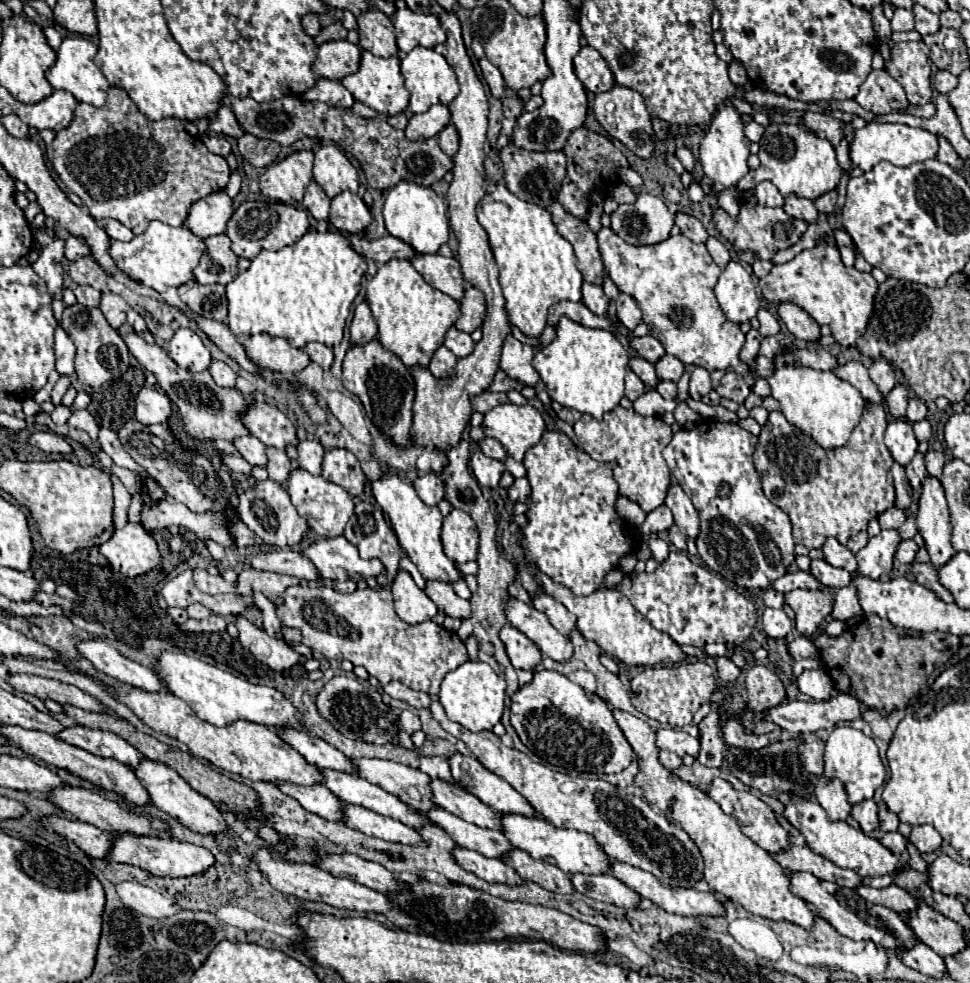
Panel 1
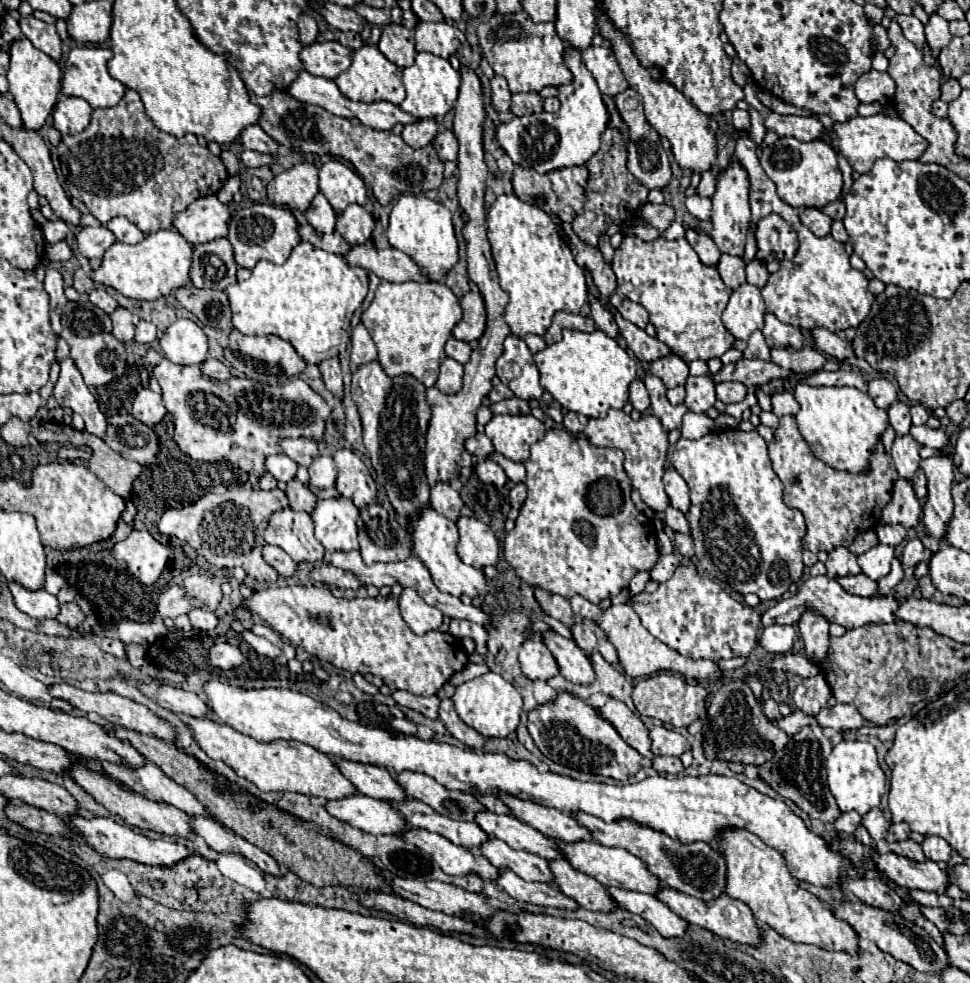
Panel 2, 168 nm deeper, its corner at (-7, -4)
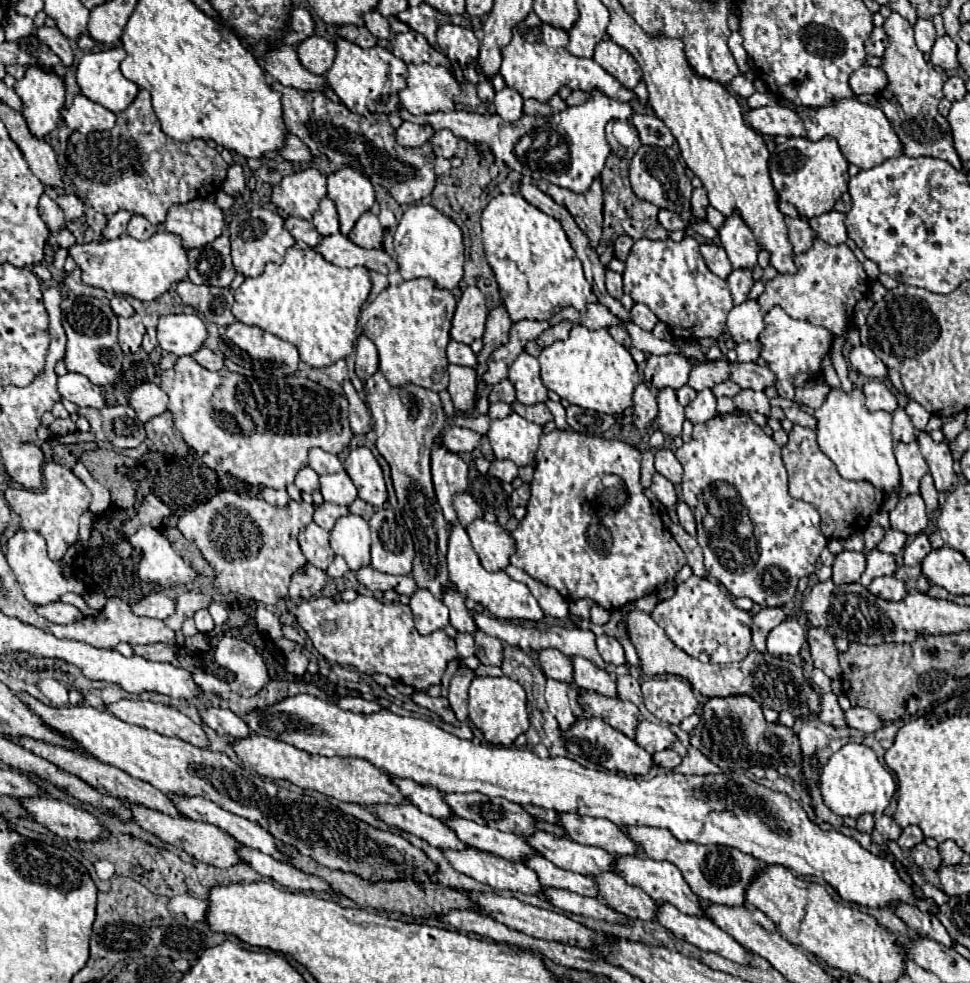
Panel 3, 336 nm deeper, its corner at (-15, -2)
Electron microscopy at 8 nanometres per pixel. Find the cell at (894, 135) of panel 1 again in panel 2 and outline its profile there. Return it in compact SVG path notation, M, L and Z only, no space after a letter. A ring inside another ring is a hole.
M885 114L855 116L855 118L849 118L847 122L835 122L831 128L825 128L823 140L827 140L841 156L845 156L851 168L859 174L869 172L873 162L879 158L891 158L895 162L919 160L919 156L923 154L923 148L927 148L927 142L907 122Z

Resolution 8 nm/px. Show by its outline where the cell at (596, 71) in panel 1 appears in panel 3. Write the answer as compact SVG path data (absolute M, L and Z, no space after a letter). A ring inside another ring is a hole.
M603 40L595 46L593 60L615 80L619 80L627 90L633 90L641 80L641 68L633 60L633 56L611 40Z

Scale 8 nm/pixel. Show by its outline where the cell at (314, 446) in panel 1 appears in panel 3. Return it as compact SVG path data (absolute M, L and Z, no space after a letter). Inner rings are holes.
M345 470L335 472L335 474L323 474L319 478L319 484L321 484L323 498L329 502L349 506L357 498L357 490Z

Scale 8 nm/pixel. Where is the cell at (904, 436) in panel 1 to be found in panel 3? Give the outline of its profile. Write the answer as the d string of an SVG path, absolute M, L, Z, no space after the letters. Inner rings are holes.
M917 440L905 444L895 444L895 458L901 468L901 486L905 494L917 494L919 492L919 480L929 472L929 466L925 458L919 452Z

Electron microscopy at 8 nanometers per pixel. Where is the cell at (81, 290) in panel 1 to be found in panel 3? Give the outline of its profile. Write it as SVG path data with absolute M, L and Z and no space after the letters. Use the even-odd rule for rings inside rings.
M113 294L109 298L109 304L117 316L133 316L135 314L135 310L131 308L131 304L127 302L127 298L123 294Z

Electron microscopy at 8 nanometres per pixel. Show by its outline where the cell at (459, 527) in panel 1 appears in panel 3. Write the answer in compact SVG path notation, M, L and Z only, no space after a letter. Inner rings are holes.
M477 518L465 530L485 570L495 572L503 570L509 564L509 556L515 550L515 542L505 528L501 528L497 522L487 522L483 518Z

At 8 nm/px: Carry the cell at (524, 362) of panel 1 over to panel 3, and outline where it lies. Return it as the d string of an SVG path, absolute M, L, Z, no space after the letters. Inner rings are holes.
M525 350L509 366L509 380L517 390L517 400L523 404L537 404L547 400L547 388L539 378L539 360Z

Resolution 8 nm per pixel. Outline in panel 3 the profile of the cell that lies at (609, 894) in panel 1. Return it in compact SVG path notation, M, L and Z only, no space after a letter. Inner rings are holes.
M659 902L657 922L661 922L679 940L685 940L705 952L715 952L731 962L747 964L745 948L737 944L719 926L715 926L709 918L695 918L695 916L679 912L675 906L667 902Z

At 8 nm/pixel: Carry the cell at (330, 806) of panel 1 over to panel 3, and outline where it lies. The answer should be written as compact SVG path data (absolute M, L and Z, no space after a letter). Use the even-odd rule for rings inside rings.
M413 804L403 806L369 806L373 814L377 814L379 820L383 820L387 826L411 832L413 836L429 842L437 848L455 848L463 850L465 844L437 818L431 818L429 814L423 814Z

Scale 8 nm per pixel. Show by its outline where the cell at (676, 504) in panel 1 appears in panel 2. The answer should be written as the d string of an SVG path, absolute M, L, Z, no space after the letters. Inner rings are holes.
M665 468L663 482L665 482L667 496L671 500L671 506L679 508L681 512L687 512L687 508L691 506L691 502L689 502L689 488L687 488L685 480L681 478L681 474L675 468Z

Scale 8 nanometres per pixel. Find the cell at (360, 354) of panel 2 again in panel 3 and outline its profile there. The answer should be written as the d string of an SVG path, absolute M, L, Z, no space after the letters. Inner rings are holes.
M363 334L359 336L357 342L357 350L355 350L355 372L361 380L367 380L369 376L373 376L377 372L379 366L379 354L377 354L377 346Z

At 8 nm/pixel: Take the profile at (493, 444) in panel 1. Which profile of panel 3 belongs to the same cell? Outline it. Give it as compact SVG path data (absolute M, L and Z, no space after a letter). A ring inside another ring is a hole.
M447 426L441 434L443 438L443 446L455 454L463 454L463 452L473 452L479 442L481 442L481 434L467 430L467 428L459 428L459 426Z

